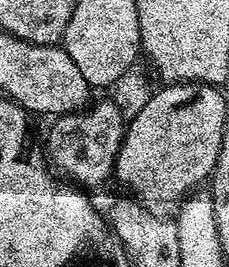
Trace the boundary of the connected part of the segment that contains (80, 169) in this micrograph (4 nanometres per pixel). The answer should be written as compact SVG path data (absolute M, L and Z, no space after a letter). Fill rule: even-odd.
M111 99L100 101L97 105L89 104L79 112L57 116L51 123L53 125L48 133L48 157L52 160L51 168L57 174L65 173L69 182L80 187L100 185L107 177L113 176L116 156L124 138L126 117Z

